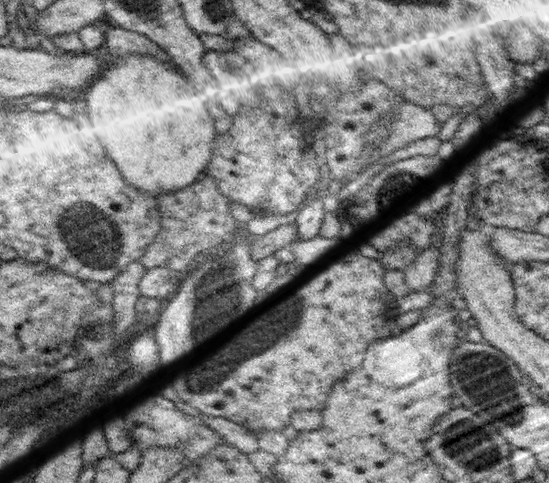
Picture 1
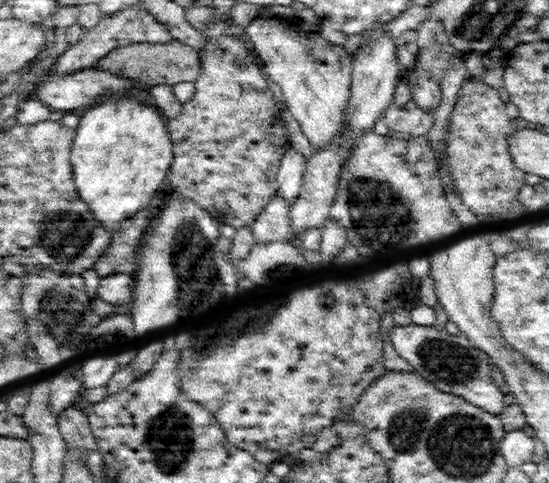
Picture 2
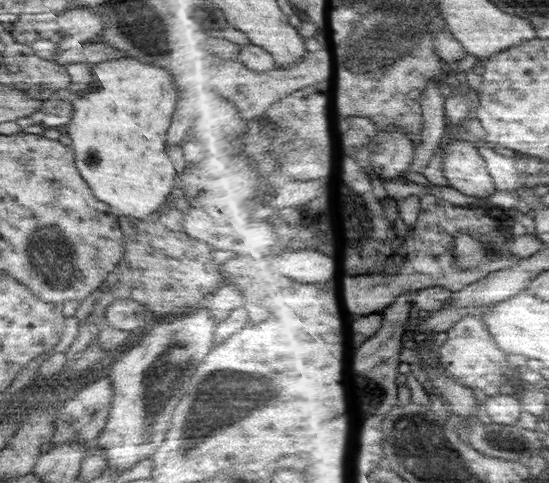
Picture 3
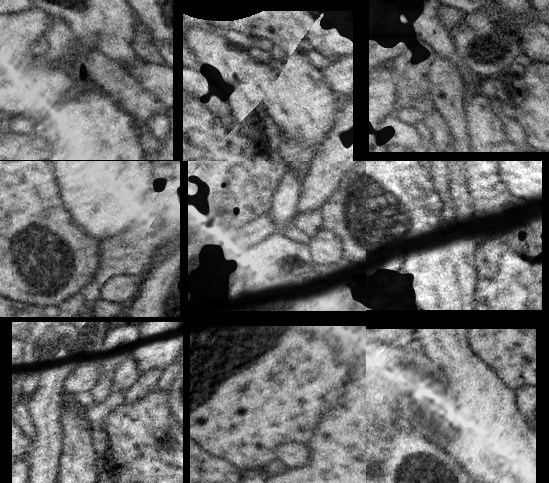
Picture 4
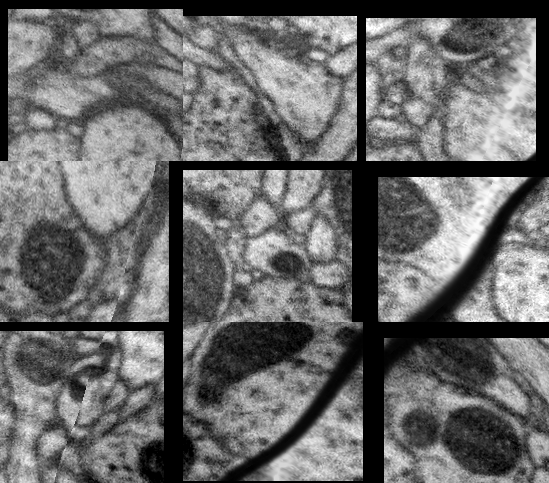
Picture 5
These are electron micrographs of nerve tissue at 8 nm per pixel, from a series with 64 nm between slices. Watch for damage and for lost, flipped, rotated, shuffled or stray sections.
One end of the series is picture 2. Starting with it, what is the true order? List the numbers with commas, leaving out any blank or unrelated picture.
2, 5, 4, 1, 3

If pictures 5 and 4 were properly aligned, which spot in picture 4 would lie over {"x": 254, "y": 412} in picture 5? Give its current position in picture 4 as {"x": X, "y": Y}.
{"x": 237, "y": 412}

